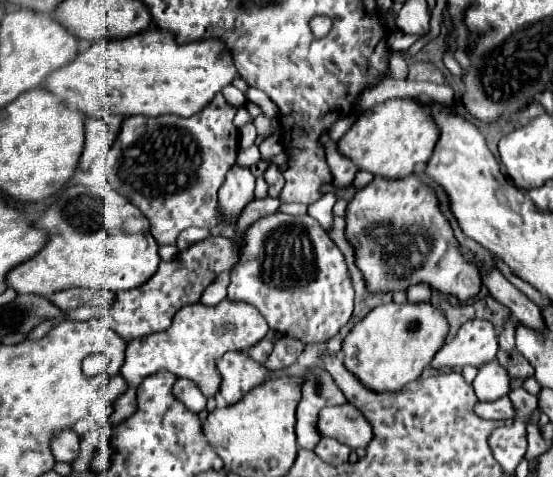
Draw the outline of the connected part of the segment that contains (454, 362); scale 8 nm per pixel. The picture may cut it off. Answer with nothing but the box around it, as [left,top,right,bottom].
[431,320,499,368]

